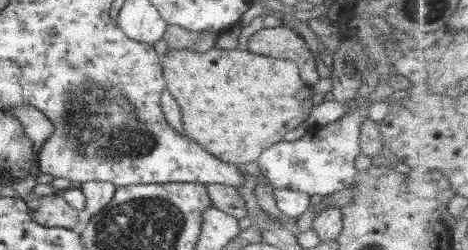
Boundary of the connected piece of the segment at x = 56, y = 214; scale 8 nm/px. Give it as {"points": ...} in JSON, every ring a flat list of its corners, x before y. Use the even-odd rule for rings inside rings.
{"points":[[61,194,32,196,27,204,30,215,37,224,73,229,79,222,79,211,69,206]]}

